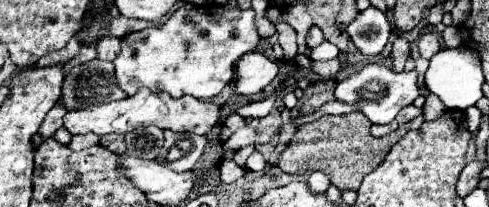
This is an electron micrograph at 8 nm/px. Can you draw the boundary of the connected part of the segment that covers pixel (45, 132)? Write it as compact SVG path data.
M54 105L50 111L48 111L48 115L46 115L46 119L44 119L44 123L40 125L40 137L42 139L50 139L60 127L62 127L62 119L64 119L64 115L66 115L66 109L62 107L62 105Z

